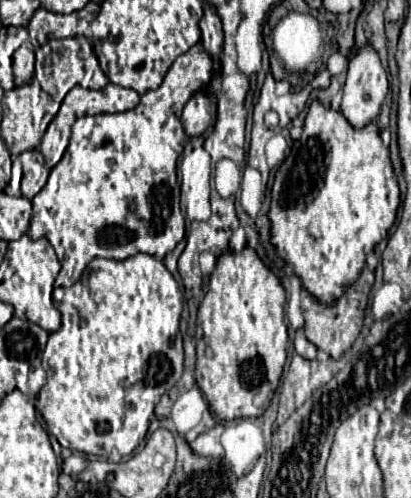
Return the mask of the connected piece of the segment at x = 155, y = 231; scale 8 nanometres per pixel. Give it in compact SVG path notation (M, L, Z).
M199 42L189 52L175 58L163 78L163 84L151 92L145 92L133 110L77 118L73 124L71 142L61 162L51 170L43 190L32 199L33 213L27 233L33 240L45 237L53 246L61 262L61 272L55 286L73 286L79 282L83 270L93 258L125 260L145 252L157 260L163 260L165 254L183 240L185 220L179 210L179 184L175 174L177 158L187 140L181 126L181 110L195 92L211 84L213 76L215 64Z

